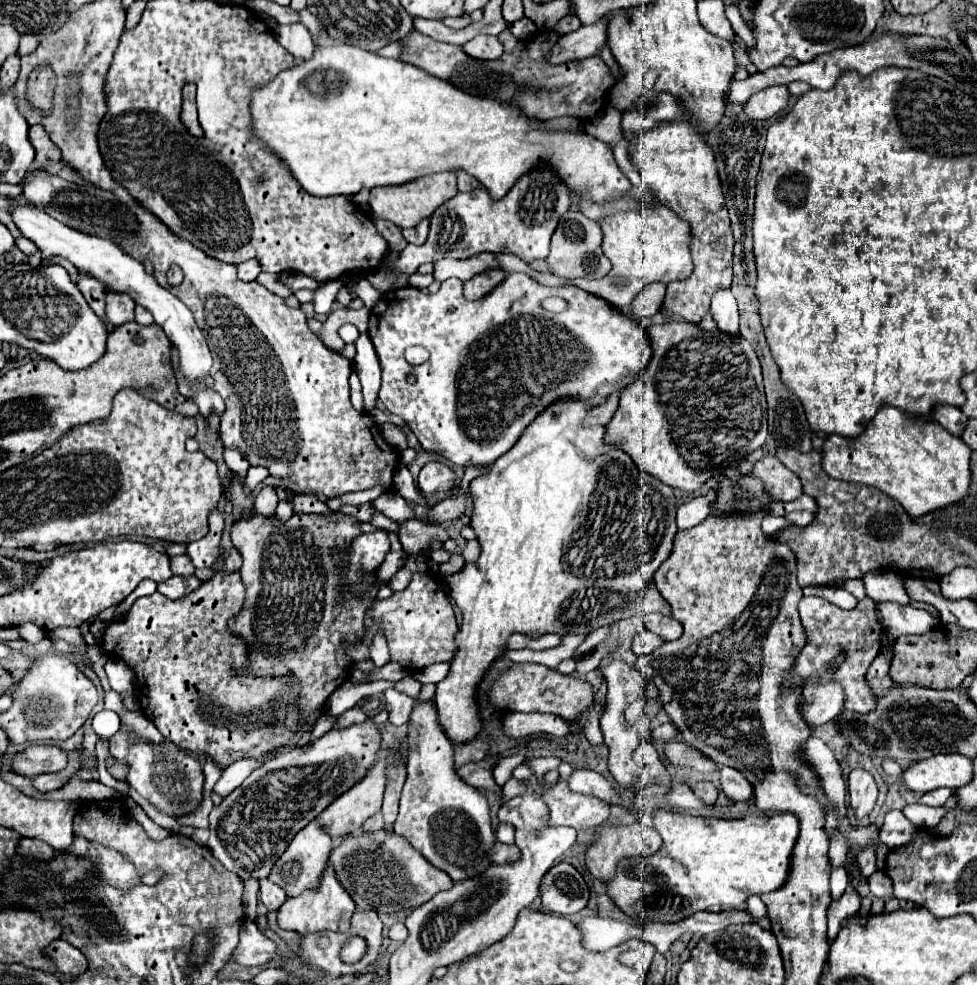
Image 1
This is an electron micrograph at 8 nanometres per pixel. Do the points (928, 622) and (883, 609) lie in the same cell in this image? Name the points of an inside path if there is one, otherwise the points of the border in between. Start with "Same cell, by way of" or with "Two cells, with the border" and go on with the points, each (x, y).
Same cell, by way of (909, 626)

